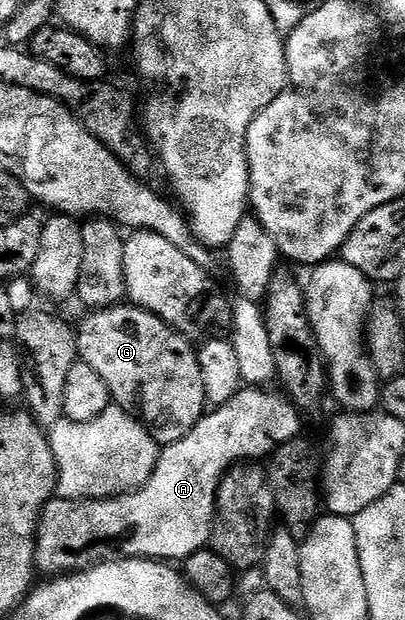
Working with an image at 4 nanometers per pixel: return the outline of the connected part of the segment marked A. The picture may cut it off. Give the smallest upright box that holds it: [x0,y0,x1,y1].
[34,386,303,578]

